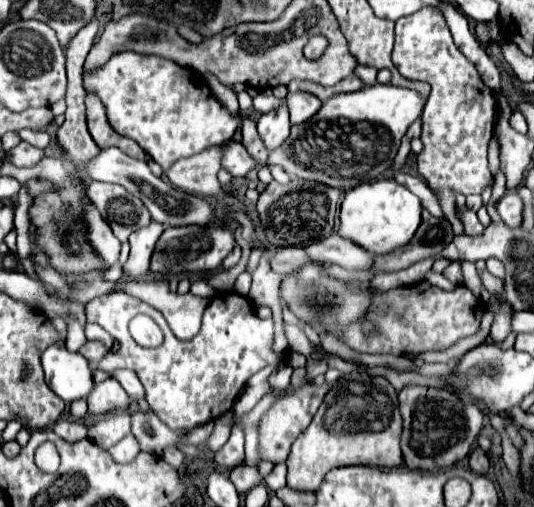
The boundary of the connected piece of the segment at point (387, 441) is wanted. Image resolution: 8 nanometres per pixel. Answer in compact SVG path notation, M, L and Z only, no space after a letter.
M352 371L338 379L314 415L310 427L292 443L288 455L288 487L316 491L324 475L344 465L380 465L400 467L404 463L400 449L402 415L398 409L398 391L386 377L366 371Z

